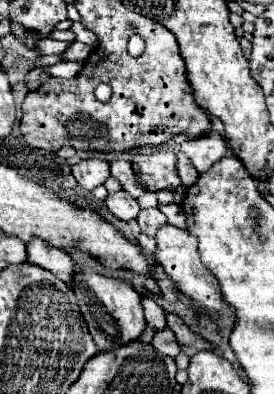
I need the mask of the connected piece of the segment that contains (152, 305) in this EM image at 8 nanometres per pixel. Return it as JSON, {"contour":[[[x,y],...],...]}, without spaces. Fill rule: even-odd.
{"contour":[[[144,297],[142,305],[144,305],[144,313],[146,313],[146,323],[154,331],[166,329],[166,313],[164,313],[164,309],[156,301],[152,301],[150,297]]]}

